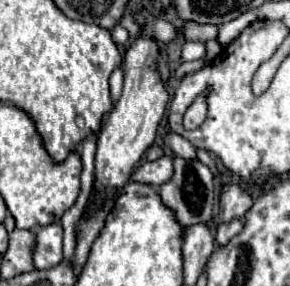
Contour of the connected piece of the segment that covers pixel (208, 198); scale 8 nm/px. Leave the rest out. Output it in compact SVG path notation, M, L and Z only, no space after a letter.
M173 157L173 159L175 159L175 175L169 183L165 183L159 189L159 195L161 195L161 201L177 217L177 223L181 225L185 235L185 229L189 229L189 225L197 225L197 223L207 225L209 219L213 217L213 205L215 205L213 175L209 167L205 167L201 161L185 161L181 157Z

